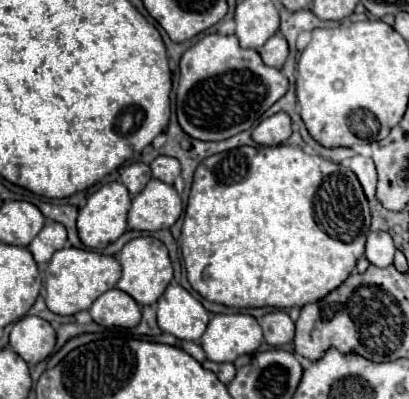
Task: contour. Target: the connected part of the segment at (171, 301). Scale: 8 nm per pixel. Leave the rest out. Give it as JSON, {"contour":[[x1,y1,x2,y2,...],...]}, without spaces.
{"contour":[[169,284,157,302,157,324,179,340,199,342,209,322,209,312,179,284]]}

